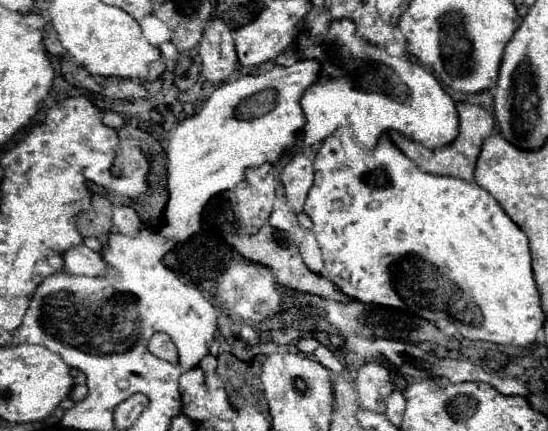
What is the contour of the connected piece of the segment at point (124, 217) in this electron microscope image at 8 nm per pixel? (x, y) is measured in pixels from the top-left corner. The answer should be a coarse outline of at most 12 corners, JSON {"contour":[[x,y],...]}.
{"contour":[[115,205],[115,229],[133,235],[141,223],[131,205]]}

